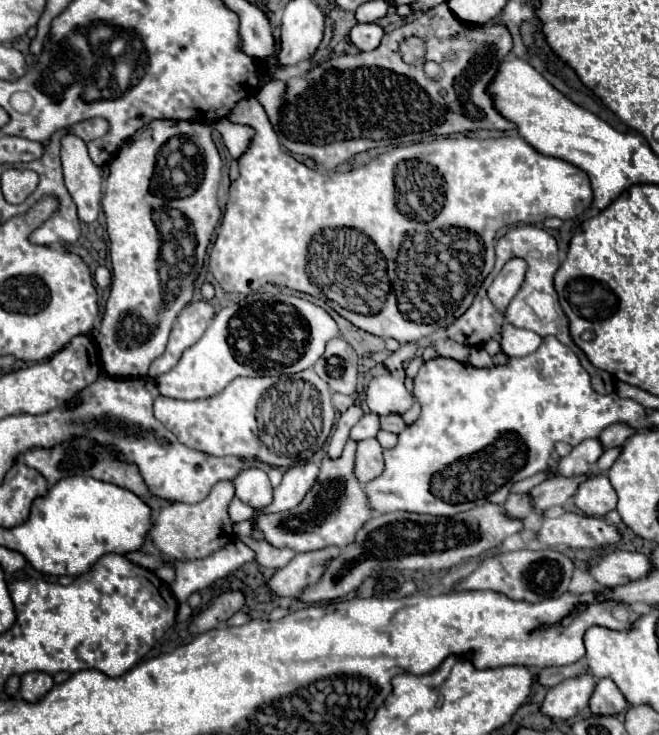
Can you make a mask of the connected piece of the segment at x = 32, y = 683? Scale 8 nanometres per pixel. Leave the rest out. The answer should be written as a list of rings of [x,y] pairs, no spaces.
[[[33,671],[21,677],[21,699],[25,699],[27,703],[35,703],[41,697],[47,695],[47,691],[53,687],[53,677],[49,673],[41,673],[41,671]]]

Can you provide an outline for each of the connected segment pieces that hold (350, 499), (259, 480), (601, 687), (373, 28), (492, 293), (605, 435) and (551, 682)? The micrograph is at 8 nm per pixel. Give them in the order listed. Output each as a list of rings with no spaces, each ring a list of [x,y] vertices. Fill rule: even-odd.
[[[347,441],[341,459],[331,463],[331,459],[323,459],[317,483],[305,495],[305,499],[291,511],[283,513],[261,513],[253,519],[253,527],[263,533],[263,539],[277,547],[289,547],[297,553],[315,551],[329,545],[345,547],[355,539],[355,531],[371,517],[371,509],[367,507],[367,495],[363,495],[363,485],[353,475],[355,463],[355,441]]]
[[[249,467],[241,471],[233,479],[233,485],[235,485],[235,495],[253,509],[263,509],[273,501],[271,481],[267,473],[259,467]]]
[[[599,679],[589,699],[589,707],[595,715],[619,715],[629,705],[627,699],[621,695],[619,687],[611,679]]]
[[[359,23],[351,29],[349,39],[351,43],[355,43],[361,51],[373,51],[375,47],[379,47],[383,37],[383,29],[377,23]]]
[[[511,259],[501,269],[501,273],[495,277],[493,285],[487,289],[489,299],[495,303],[495,307],[499,307],[501,311],[507,307],[507,303],[515,297],[515,293],[523,285],[525,271],[527,271],[527,265],[523,263],[523,259]]]
[[[615,423],[615,425],[607,427],[607,429],[603,429],[603,433],[599,435],[599,439],[601,439],[601,443],[603,443],[605,449],[611,449],[611,447],[623,445],[633,433],[637,433],[637,431],[633,427],[629,427],[627,423]]]
[[[575,663],[575,665],[567,665],[567,667],[547,667],[547,669],[541,669],[535,673],[537,681],[545,687],[555,687],[557,683],[561,683],[563,679],[569,679],[569,677],[575,677],[579,673],[583,673],[583,665],[581,663]]]

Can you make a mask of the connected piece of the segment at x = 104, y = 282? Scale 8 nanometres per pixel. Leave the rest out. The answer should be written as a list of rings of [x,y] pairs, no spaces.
[[[99,265],[97,271],[95,271],[95,283],[101,287],[101,289],[107,289],[111,285],[111,273],[107,267]]]

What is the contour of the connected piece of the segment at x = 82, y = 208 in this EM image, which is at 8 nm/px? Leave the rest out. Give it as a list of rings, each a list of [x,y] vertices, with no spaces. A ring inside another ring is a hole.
[[[75,135],[63,137],[61,161],[65,185],[77,205],[79,219],[83,223],[93,223],[101,209],[101,169],[91,161],[87,145]]]

